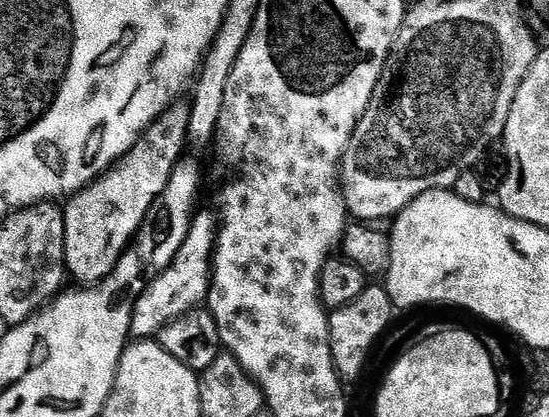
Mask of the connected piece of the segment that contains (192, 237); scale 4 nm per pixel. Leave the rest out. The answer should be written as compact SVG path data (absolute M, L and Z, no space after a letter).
M195 221L190 227L180 252L175 256L174 263L168 268L157 271L145 283L142 295L133 299L134 313L138 315L138 322L132 320L130 333L133 334L138 330L133 336L135 339L146 339L146 330L150 330L150 326L165 327L178 318L183 318L190 311L199 309L207 301L218 232L219 227L215 223L213 226L210 222Z

